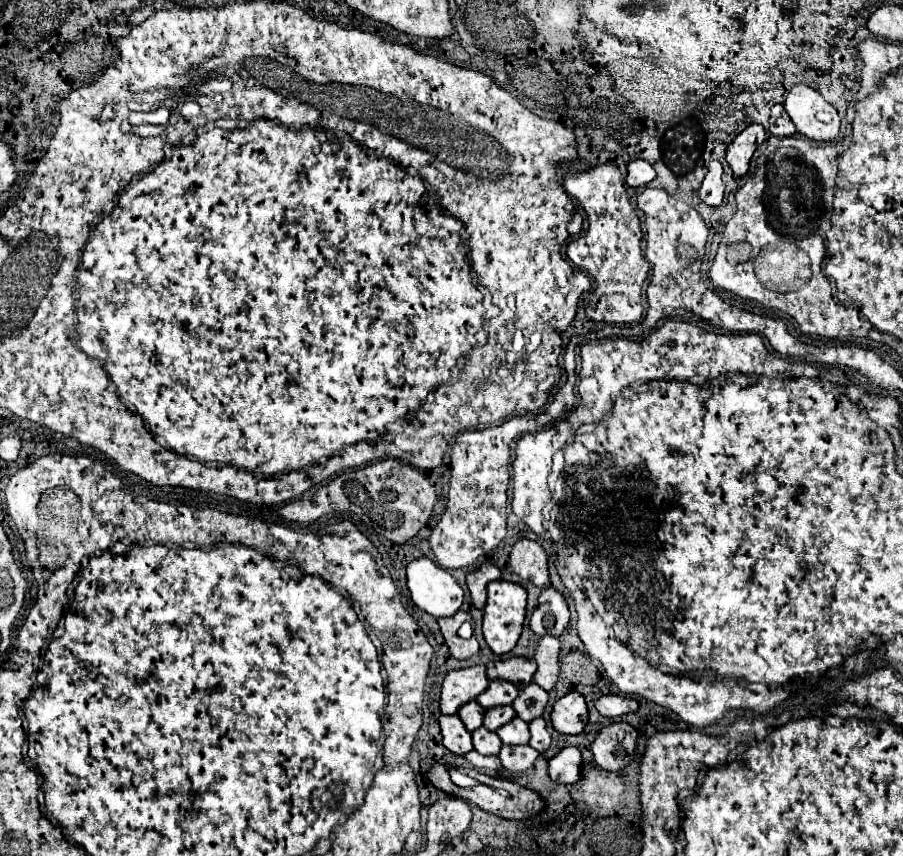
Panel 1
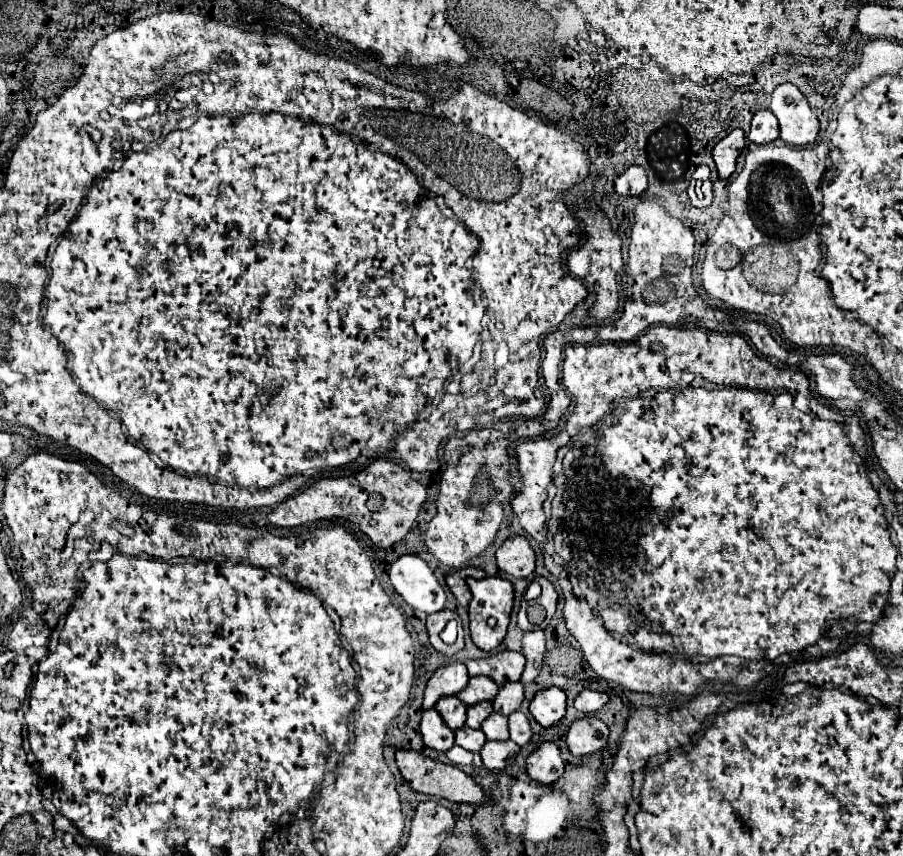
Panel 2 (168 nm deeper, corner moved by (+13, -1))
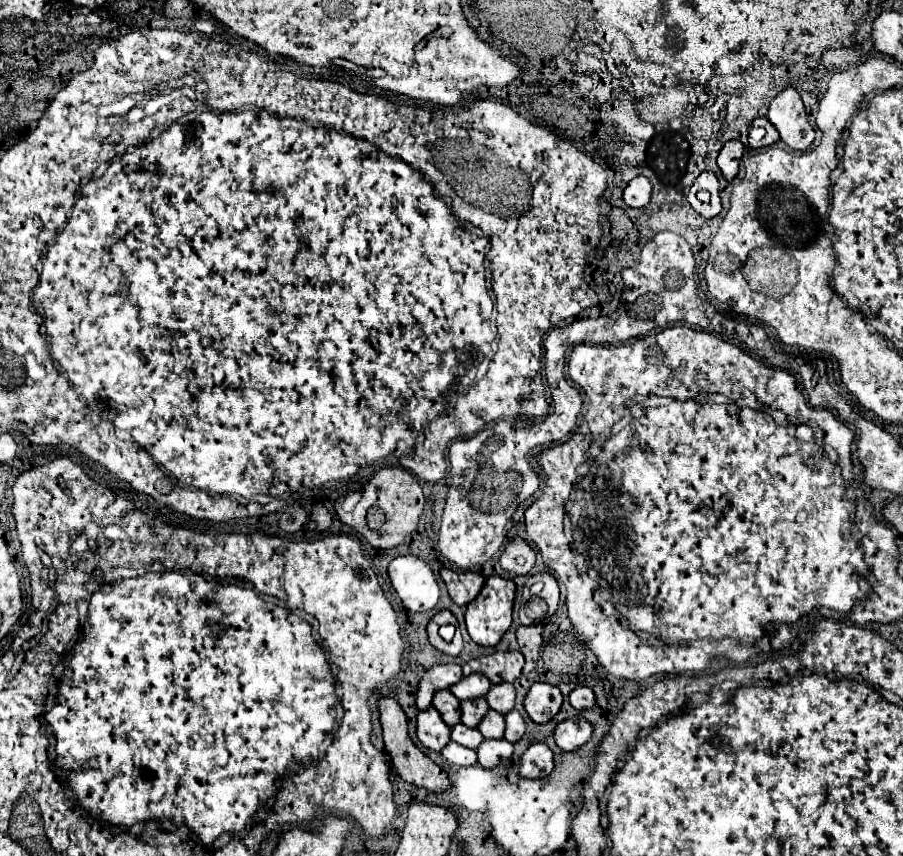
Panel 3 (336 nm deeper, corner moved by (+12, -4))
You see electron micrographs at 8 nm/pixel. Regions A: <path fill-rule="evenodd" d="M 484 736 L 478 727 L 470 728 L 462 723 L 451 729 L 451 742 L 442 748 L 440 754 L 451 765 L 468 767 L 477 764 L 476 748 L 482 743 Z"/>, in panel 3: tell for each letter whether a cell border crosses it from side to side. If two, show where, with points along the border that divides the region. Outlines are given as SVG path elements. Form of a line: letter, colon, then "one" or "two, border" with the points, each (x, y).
A: two, border (451, 741), (453, 740), (475, 750)

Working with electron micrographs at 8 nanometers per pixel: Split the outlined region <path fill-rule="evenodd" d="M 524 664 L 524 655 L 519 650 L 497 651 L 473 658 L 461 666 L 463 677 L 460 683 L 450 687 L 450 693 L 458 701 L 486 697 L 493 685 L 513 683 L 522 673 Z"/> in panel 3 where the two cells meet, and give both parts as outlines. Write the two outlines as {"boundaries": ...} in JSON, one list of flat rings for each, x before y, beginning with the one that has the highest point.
{"boundaries":[[[519,650,497,651,487,656,473,658,461,666,463,676,484,674,492,685,513,683,522,673,524,655]],[[475,673,463,676,460,683,451,686,449,690,452,695,458,698,458,701,468,701,473,698,486,697,492,686,492,683,484,674]]]}

